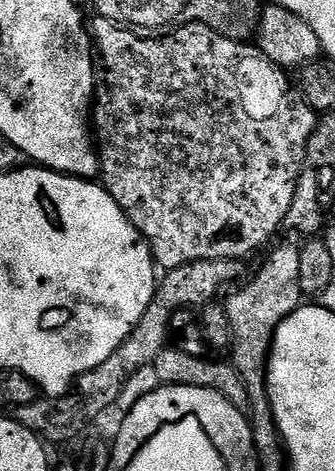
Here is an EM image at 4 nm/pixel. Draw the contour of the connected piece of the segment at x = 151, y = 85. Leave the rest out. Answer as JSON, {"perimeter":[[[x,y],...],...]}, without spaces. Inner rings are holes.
{"perimeter":[[[101,16],[92,22],[92,46],[96,51],[97,82],[96,97],[92,103],[92,130],[96,135],[96,149],[100,163],[100,182],[106,191],[121,206],[123,212],[135,228],[142,233],[150,245],[154,261],[163,271],[180,268],[185,262],[200,260],[246,260],[253,250],[258,250],[274,233],[283,229],[294,193],[298,190],[298,180],[306,165],[308,140],[314,134],[316,111],[306,103],[301,93],[290,83],[283,67],[276,65],[257,45],[249,41],[237,42],[202,22],[169,31],[165,36],[143,36],[139,31],[121,26]]]}

